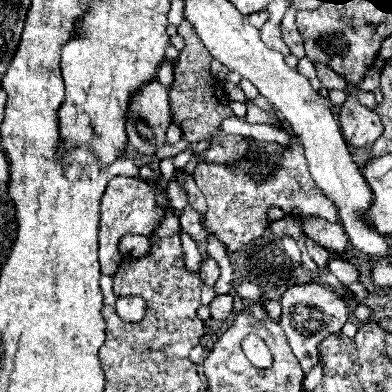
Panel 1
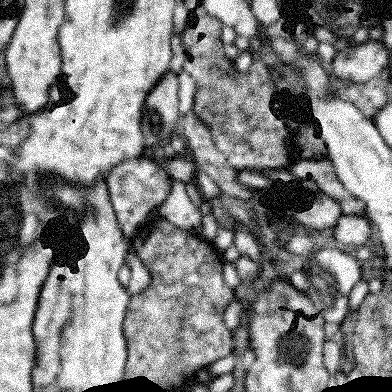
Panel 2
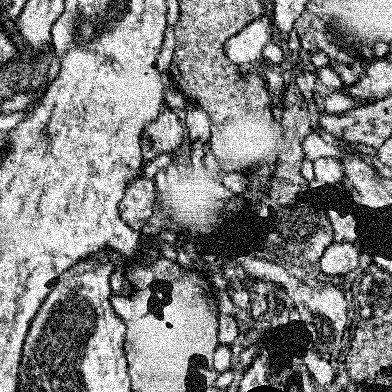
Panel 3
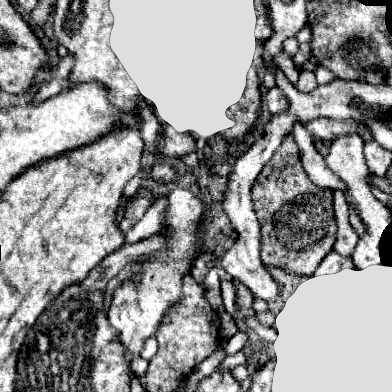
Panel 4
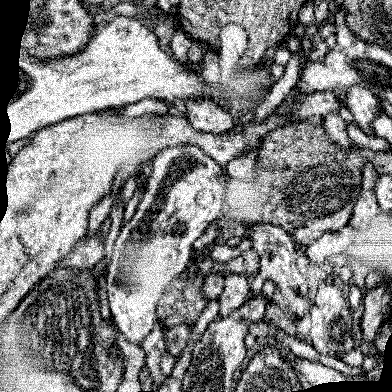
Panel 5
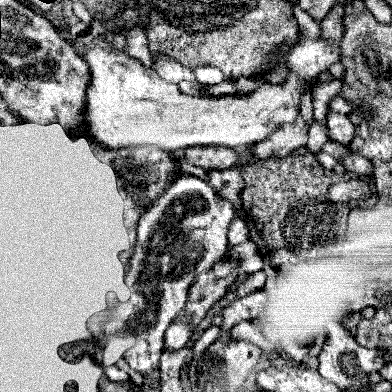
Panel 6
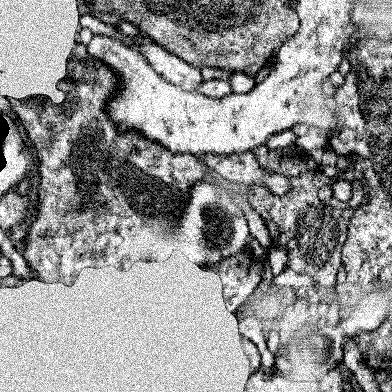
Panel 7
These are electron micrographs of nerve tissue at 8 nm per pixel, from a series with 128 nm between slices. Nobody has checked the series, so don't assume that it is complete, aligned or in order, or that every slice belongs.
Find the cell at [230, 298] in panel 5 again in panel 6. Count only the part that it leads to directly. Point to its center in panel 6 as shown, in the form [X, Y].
[245, 330]

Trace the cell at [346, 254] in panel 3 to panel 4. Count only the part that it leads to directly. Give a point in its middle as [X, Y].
[335, 266]

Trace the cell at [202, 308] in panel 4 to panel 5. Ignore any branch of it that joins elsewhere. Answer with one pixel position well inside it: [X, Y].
[183, 302]

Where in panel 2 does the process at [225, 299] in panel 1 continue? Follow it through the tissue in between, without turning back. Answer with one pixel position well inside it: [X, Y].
[246, 267]

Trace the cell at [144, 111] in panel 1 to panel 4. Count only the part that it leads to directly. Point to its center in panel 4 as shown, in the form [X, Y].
[176, 142]

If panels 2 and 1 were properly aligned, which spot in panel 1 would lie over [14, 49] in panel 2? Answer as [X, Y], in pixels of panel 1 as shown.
[18, 53]

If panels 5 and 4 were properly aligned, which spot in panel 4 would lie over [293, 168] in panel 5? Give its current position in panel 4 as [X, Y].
[281, 198]

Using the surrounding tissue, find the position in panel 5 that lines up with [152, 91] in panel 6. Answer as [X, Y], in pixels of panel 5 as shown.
[172, 50]

